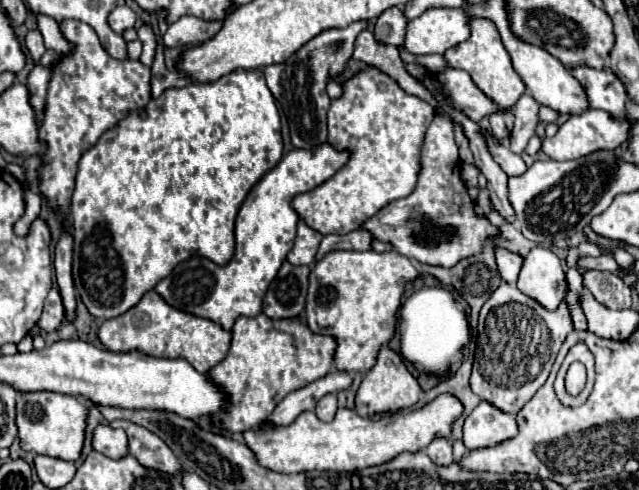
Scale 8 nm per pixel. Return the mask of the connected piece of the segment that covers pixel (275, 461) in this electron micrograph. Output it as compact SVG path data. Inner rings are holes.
M441 394L419 410L395 412L379 420L363 418L349 408L339 408L333 422L321 422L313 412L303 412L291 426L265 426L261 430L247 430L243 436L247 446L257 456L257 462L263 468L275 472L353 472L385 464L403 452L419 452L427 448L435 438L449 438L451 426L461 414L461 400L453 394Z

